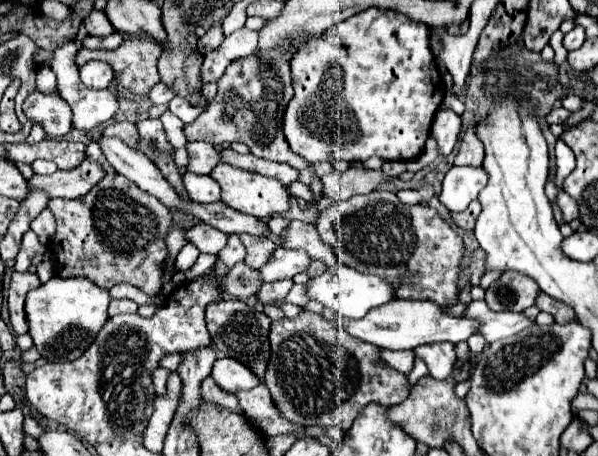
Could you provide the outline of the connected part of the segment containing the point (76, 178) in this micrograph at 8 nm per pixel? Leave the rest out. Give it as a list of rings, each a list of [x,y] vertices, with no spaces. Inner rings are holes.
[[[87,159],[71,171],[57,171],[53,175],[33,175],[27,183],[29,183],[29,191],[41,189],[49,195],[49,199],[55,197],[75,199],[89,193],[91,187],[95,187],[97,181],[103,179],[103,175],[105,171],[101,169],[101,165]]]

